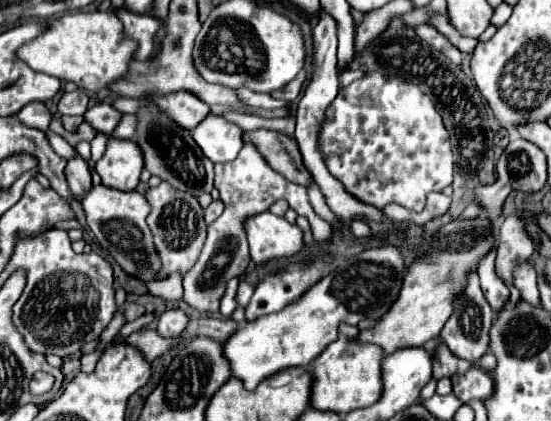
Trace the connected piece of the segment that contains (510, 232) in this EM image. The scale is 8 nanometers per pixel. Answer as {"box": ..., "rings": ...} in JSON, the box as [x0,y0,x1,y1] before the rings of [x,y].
{"box":[496,215,534,283],"rings":[[[508,215],[498,233],[498,257],[496,257],[496,273],[500,279],[512,283],[512,269],[516,261],[524,261],[532,255],[534,241],[526,237],[526,229],[522,229],[522,221],[516,215]]]}

